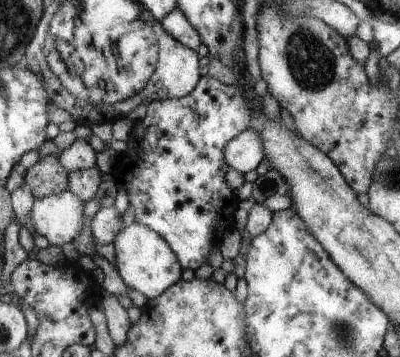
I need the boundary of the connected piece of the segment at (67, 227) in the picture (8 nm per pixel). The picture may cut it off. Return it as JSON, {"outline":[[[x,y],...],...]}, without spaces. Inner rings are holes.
{"outline":[[[69,189],[60,195],[50,195],[35,199],[28,225],[21,225],[29,230],[32,225],[36,232],[43,234],[50,245],[62,247],[66,242],[73,242],[84,228],[85,202]]]}

